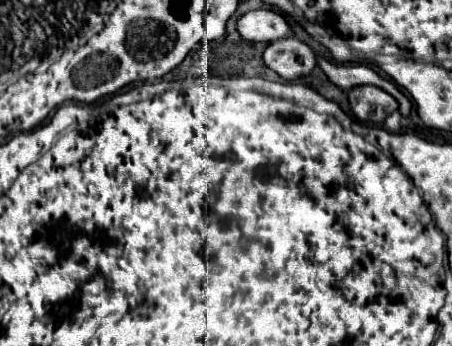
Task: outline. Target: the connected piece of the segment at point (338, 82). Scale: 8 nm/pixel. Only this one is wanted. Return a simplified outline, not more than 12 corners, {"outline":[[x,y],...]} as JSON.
{"outline":[[319,58],[321,70],[341,90],[371,84],[399,102],[409,116],[411,100],[395,82],[361,64],[331,64]]}

